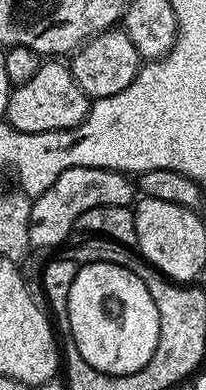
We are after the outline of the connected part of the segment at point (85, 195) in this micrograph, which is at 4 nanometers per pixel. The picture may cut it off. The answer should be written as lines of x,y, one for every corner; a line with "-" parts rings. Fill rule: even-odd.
69,168
53,180
45,192
41,192
32,201
32,215
29,216
29,242
32,247
40,246
47,250
50,246
62,247
75,230
75,221
81,212
98,206
131,206
137,190
132,179
117,170
101,168
-
64,241
64,242
63,242
-
63,242
63,243
62,243

